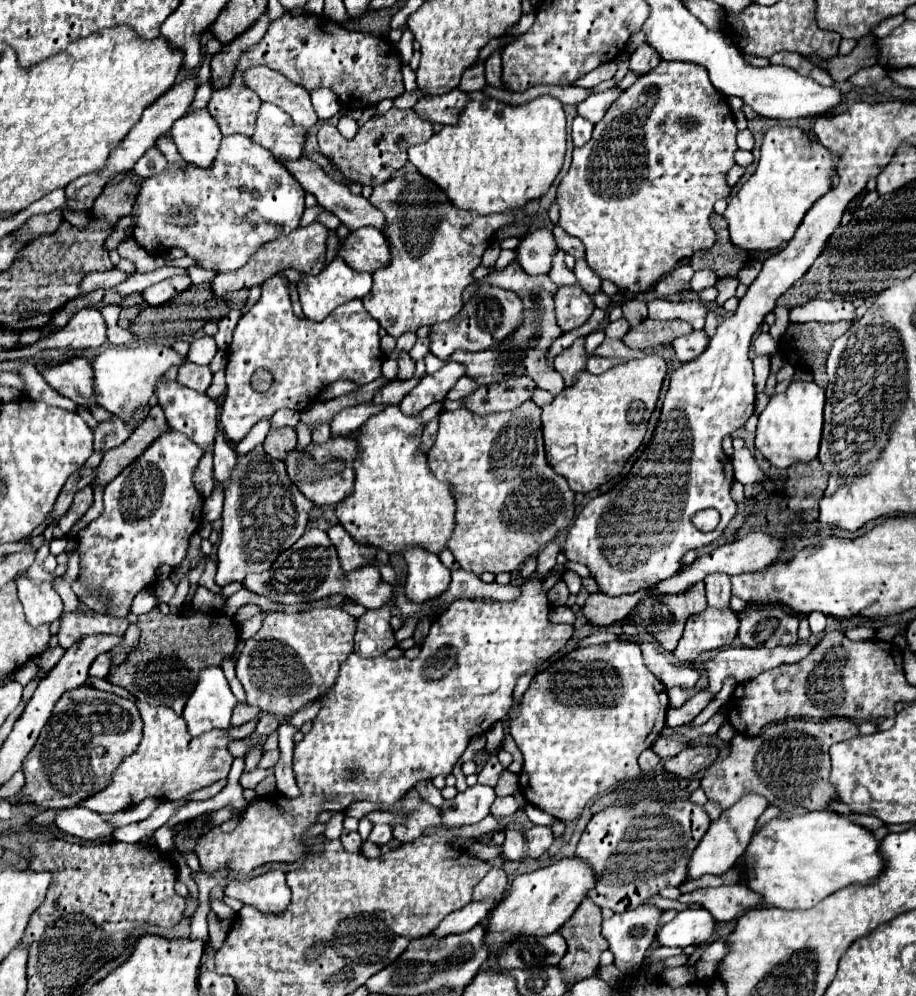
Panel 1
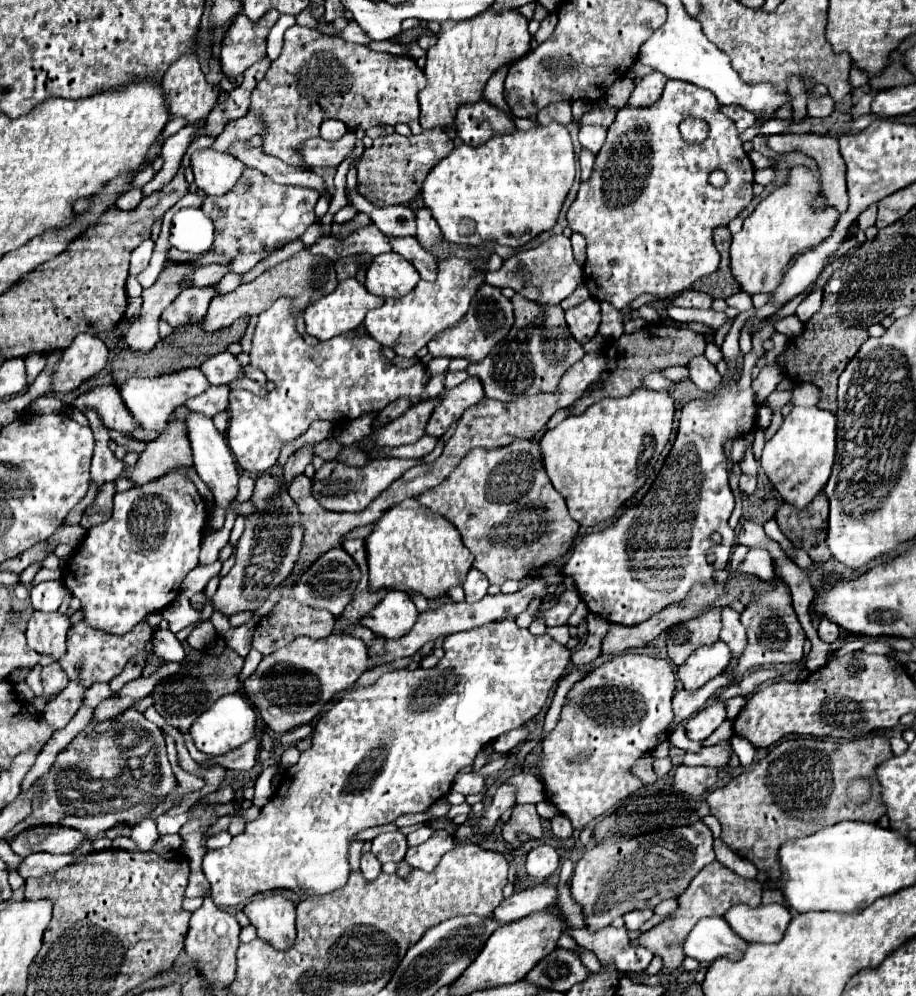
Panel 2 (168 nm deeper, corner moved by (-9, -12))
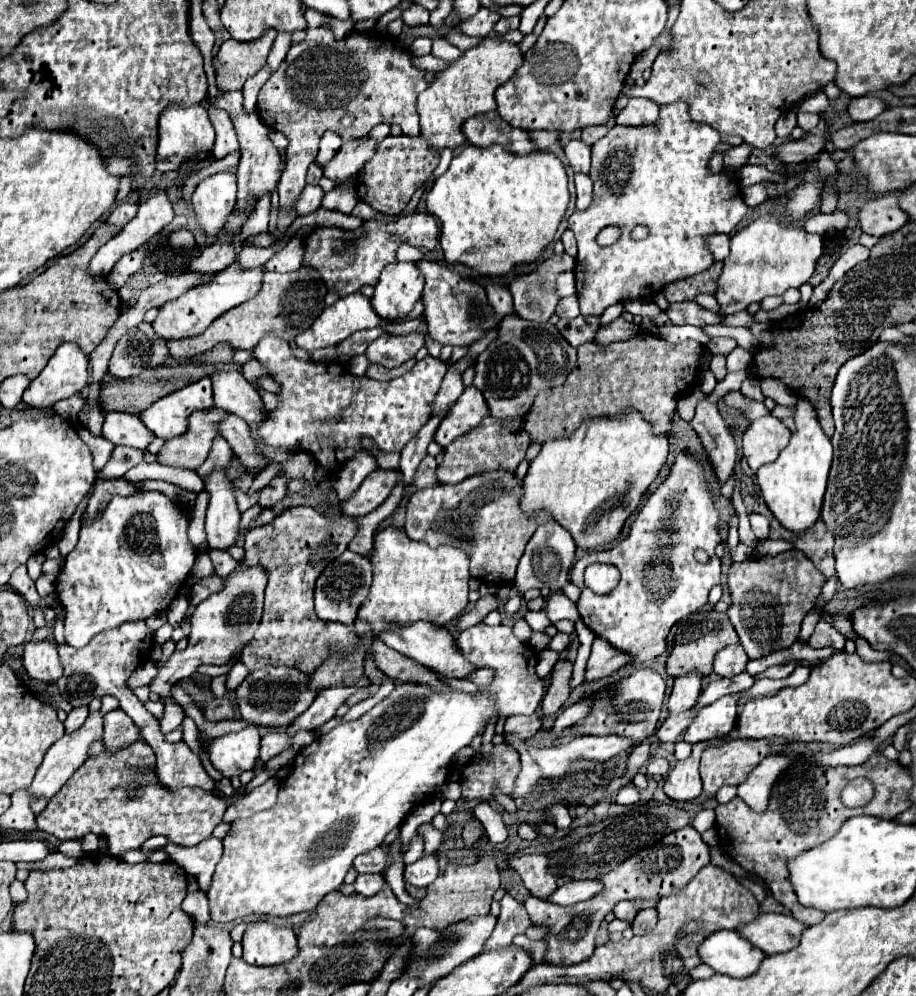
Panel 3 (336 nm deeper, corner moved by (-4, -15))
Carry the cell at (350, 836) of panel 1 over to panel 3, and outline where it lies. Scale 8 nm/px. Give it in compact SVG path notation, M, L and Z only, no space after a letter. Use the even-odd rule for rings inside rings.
M373 873L373 875L357 875L353 887L355 887L357 893L361 893L365 897L371 897L371 895L375 895L383 887L383 883L385 883L385 879L379 873Z

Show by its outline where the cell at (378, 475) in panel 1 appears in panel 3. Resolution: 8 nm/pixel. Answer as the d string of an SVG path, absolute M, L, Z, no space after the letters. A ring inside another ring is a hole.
M391 525L375 535L371 567L373 583L357 613L359 623L353 627L357 633L371 629L373 635L377 635L387 623L411 623L419 619L449 625L463 613L469 601L469 557L453 545L431 549L427 543L407 539L403 529Z

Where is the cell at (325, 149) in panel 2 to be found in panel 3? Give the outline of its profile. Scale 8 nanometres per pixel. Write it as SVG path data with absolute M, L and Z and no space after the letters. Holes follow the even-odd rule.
M345 141L341 145L341 149L337 151L335 159L329 161L323 167L323 175L335 183L341 183L345 179L349 179L351 175L359 173L361 167L365 165L365 161L375 153L375 143L369 141Z

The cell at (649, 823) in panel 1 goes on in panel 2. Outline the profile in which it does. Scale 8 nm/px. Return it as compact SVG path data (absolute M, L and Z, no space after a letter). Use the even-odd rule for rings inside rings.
M702 820L638 838L606 840L590 848L576 864L570 882L572 898L582 906L586 928L596 932L610 926L614 918L624 916L626 912L654 908L666 898L678 898L700 868L714 862L714 858L712 832Z

